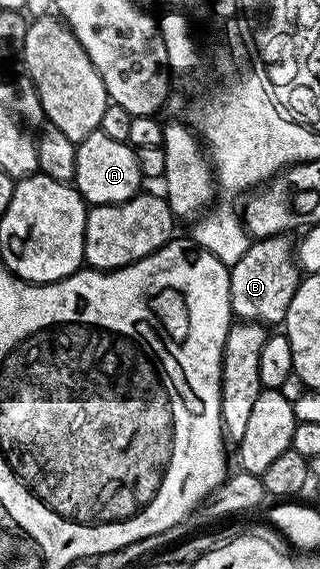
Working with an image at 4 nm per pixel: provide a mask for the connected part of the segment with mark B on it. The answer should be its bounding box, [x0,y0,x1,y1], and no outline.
[229,234,303,323]

